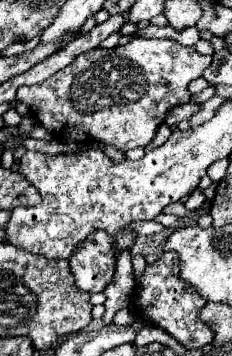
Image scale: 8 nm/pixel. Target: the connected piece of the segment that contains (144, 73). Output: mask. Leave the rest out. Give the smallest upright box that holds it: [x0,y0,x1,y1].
[16,36,212,152]

